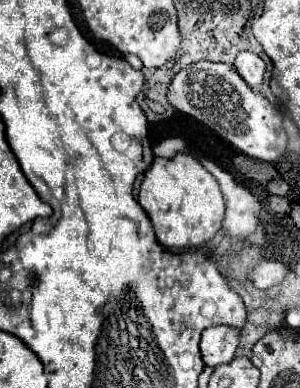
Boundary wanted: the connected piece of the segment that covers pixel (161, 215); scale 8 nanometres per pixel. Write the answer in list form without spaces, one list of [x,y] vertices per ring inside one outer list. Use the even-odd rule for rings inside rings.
[[[177,153],[171,159],[155,157],[139,187],[139,203],[153,221],[157,241],[167,249],[203,245],[221,229],[225,215],[217,179],[189,153]]]

